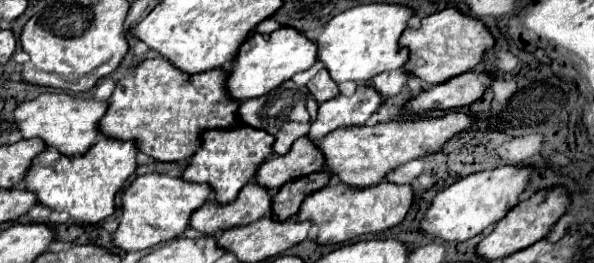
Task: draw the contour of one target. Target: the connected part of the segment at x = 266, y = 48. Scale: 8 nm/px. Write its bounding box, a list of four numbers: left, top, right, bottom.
[226,26,316,100]

